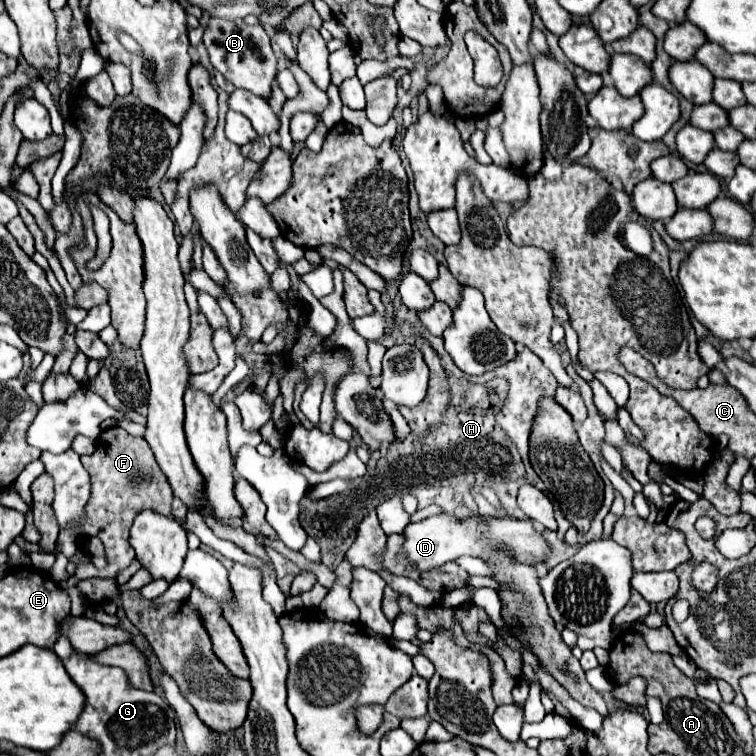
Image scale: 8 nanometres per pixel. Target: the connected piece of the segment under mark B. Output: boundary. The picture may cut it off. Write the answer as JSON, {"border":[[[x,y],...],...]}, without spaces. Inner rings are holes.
{"border":[[[211,18],[203,34],[203,44],[209,52],[213,68],[221,72],[225,80],[229,80],[235,88],[245,88],[265,100],[271,98],[271,86],[277,78],[277,58],[271,48],[271,38],[261,24],[249,26],[243,18],[237,20]]]}

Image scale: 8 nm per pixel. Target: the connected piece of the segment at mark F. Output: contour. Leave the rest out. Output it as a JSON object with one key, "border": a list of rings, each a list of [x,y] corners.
{"border":[[[119,426],[105,430],[97,440],[95,454],[81,456],[81,462],[91,474],[91,498],[85,514],[85,534],[93,534],[103,542],[107,552],[107,568],[113,566],[111,572],[119,574],[135,558],[135,550],[131,550],[127,542],[133,518],[143,510],[153,510],[173,518],[171,484],[161,472],[149,444],[143,438],[127,434]]]}

